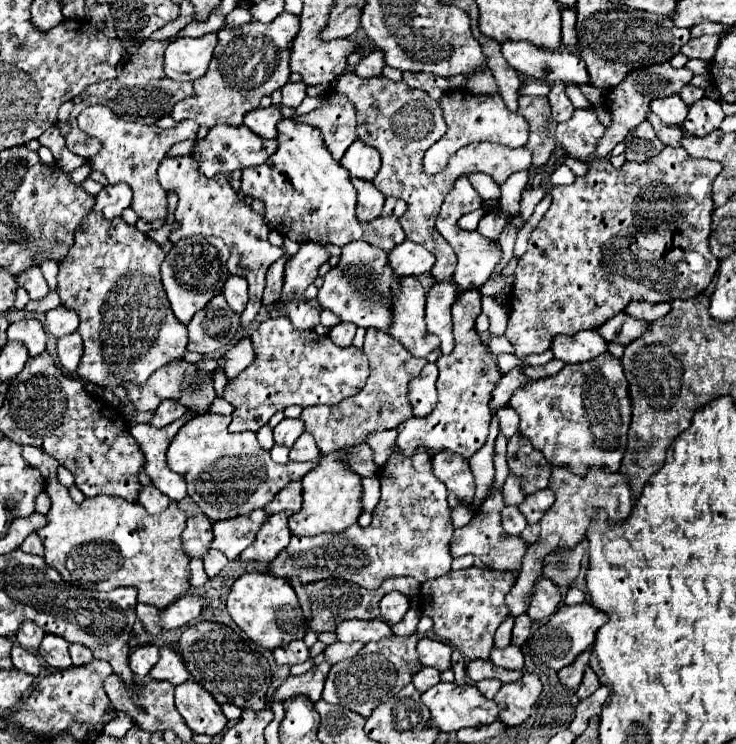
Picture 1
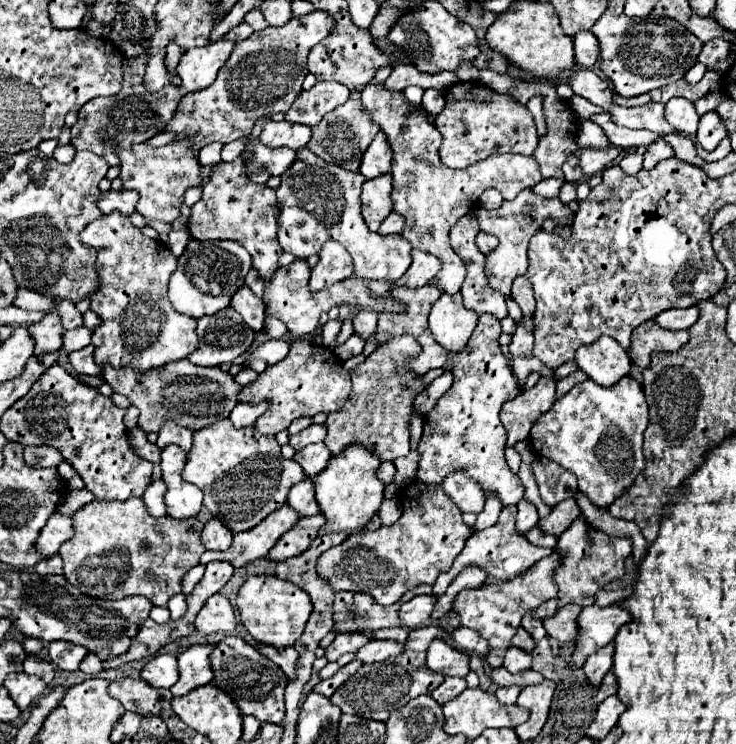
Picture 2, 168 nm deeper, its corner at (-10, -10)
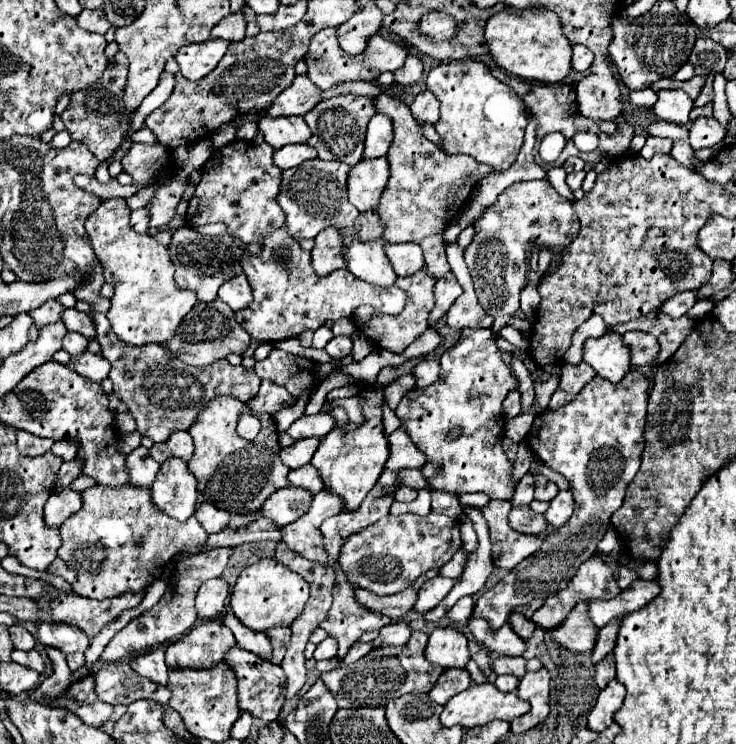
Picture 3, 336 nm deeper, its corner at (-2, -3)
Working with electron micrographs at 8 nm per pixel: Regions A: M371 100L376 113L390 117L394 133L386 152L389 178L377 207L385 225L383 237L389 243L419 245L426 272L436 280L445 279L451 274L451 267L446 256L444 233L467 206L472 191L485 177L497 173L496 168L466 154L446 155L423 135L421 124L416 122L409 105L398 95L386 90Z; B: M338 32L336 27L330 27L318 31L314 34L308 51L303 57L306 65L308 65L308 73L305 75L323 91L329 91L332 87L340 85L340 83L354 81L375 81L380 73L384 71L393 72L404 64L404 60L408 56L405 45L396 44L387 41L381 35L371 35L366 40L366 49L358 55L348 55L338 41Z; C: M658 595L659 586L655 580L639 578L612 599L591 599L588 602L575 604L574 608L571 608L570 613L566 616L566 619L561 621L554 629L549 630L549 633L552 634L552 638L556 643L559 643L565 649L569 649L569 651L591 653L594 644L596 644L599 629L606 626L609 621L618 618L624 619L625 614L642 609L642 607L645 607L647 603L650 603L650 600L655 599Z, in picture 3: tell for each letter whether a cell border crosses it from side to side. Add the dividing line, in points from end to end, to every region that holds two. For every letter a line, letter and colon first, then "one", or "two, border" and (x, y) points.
A: one
B: one
C: two, border (587, 602), (586, 616), (598, 630)

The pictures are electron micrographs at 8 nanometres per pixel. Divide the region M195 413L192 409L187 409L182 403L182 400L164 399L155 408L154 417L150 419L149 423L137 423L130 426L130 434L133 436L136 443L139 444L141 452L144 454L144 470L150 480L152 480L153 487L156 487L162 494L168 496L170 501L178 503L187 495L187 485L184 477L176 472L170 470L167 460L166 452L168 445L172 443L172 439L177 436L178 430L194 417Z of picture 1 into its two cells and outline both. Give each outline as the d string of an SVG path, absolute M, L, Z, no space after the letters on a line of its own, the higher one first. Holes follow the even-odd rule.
M164 399L155 408L154 417L150 419L150 424L155 428L167 427L167 424L181 419L187 408L182 400Z
M187 409L181 419L167 424L167 427L155 428L150 423L137 423L130 426L130 434L139 444L144 454L144 470L153 487L168 496L170 501L178 503L187 495L187 485L184 477L170 470L166 452L172 439L177 436L178 430L194 417L192 409Z

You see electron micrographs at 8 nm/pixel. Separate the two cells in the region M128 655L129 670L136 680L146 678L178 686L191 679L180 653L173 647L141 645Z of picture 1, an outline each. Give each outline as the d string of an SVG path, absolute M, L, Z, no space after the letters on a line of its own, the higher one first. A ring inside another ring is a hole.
M141 645L135 647L128 655L129 670L134 673L136 680L148 678L149 672L159 659L159 647L156 645Z
M159 647L159 659L148 675L149 679L166 681L178 686L191 679L180 653L173 647Z

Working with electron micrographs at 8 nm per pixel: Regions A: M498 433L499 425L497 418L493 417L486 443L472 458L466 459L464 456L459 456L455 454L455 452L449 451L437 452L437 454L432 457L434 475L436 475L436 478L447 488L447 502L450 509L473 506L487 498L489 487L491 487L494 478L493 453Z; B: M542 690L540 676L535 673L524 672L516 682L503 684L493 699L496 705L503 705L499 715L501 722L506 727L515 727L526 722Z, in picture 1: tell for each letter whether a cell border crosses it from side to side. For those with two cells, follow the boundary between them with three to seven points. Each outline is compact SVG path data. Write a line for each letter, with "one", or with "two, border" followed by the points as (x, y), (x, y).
A: two, border (469, 459), (468, 462), (474, 481), (473, 504)
B: one

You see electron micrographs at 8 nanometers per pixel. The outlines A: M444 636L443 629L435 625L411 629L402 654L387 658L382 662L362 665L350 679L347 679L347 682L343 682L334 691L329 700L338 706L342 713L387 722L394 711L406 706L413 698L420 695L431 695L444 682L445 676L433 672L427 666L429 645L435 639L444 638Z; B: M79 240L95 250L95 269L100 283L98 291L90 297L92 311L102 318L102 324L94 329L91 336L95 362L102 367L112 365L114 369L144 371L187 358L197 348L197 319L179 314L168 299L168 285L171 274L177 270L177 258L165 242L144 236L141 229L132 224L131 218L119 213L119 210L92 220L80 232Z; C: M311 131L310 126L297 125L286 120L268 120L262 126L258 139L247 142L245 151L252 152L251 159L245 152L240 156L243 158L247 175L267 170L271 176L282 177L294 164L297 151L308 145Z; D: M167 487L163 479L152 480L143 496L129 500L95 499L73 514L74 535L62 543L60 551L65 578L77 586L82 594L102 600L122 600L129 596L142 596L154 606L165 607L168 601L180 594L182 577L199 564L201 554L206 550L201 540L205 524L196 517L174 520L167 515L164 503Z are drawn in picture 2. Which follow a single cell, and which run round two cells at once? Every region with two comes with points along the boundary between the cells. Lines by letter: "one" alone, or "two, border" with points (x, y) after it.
A: one
B: one
C: two, border (256, 139), (270, 147), (284, 147), (296, 151)
D: two, border (141, 497), (145, 508), (151, 515), (156, 517), (166, 515)

